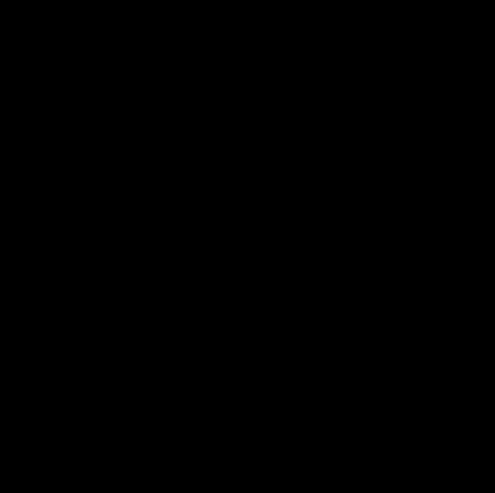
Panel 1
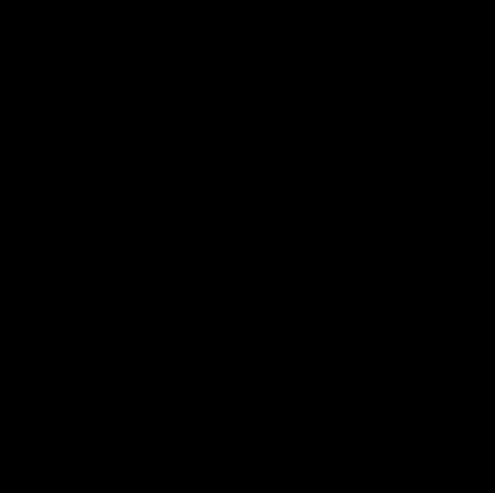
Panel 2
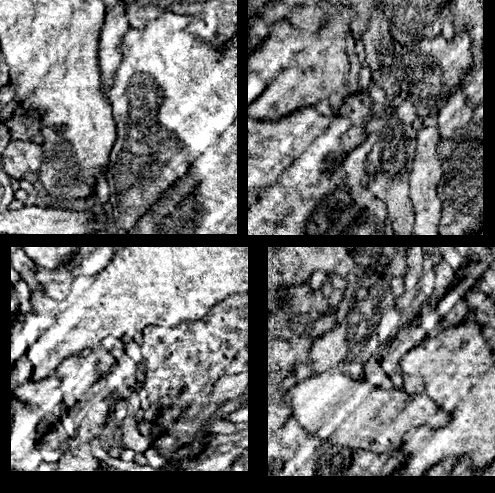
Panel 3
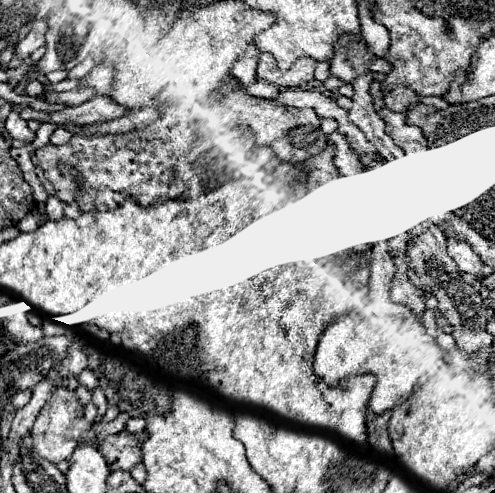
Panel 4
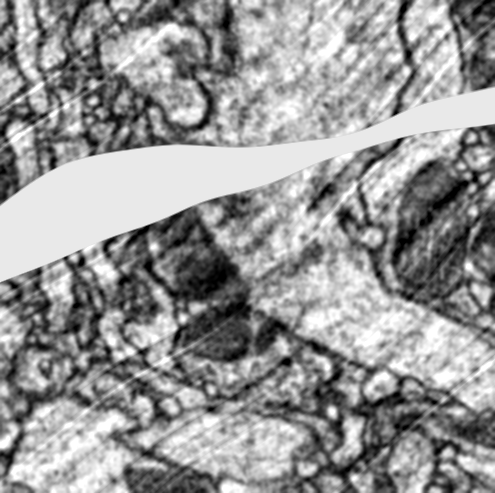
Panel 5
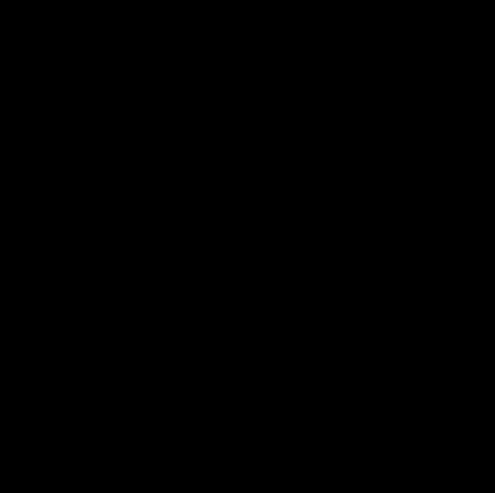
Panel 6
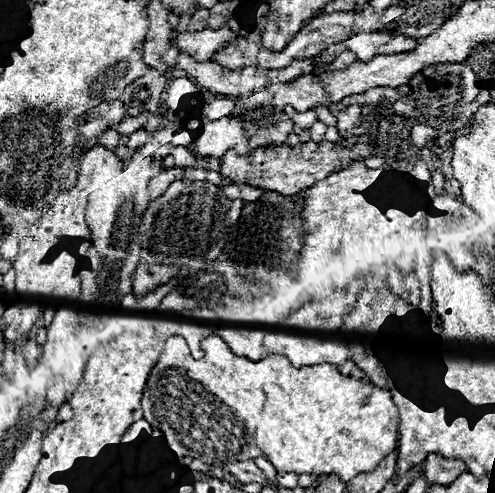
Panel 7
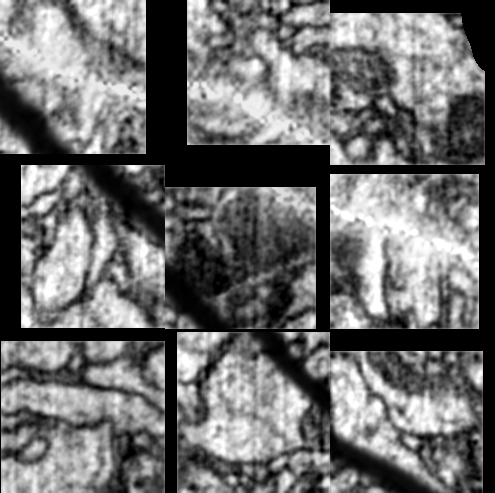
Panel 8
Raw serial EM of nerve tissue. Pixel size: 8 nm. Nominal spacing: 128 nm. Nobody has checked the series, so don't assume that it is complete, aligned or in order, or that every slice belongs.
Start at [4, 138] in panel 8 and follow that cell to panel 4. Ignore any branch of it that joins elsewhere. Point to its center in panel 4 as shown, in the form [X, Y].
[435, 436]

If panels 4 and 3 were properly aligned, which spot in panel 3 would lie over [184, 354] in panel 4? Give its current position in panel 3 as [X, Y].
[158, 204]

